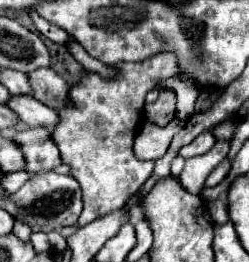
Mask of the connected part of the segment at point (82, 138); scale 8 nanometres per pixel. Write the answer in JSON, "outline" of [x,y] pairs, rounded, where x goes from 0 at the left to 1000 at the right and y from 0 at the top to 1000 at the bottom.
{"outline":[[[639,206],[598,229],[574,229],[574,244],[510,244],[470,237],[446,244],[446,260],[470,267],[462,298],[414,298],[390,275],[341,275],[325,313],[285,328],[285,351],[269,359],[269,389],[253,412],[229,420],[237,466],[213,489],[213,542],[237,565],[245,618],[285,641],[285,672],[317,695],[333,725],[333,809],[317,824],[317,863],[341,863],[422,817],[446,817],[462,802],[486,802],[502,771],[574,710],[574,695],[614,656],[614,618],[558,618],[534,595],[534,519],[558,496],[558,458],[574,443],[574,382],[614,328],[639,321],[639,305],[671,305],[719,275],[711,229],[687,206]]]}

